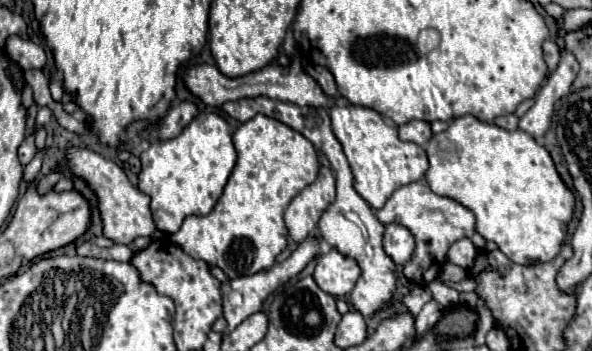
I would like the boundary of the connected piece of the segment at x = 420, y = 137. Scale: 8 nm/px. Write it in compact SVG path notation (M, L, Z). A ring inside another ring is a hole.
M410 121L406 125L400 125L398 133L400 133L402 141L412 141L420 147L424 147L428 143L428 139L432 137L428 121Z

